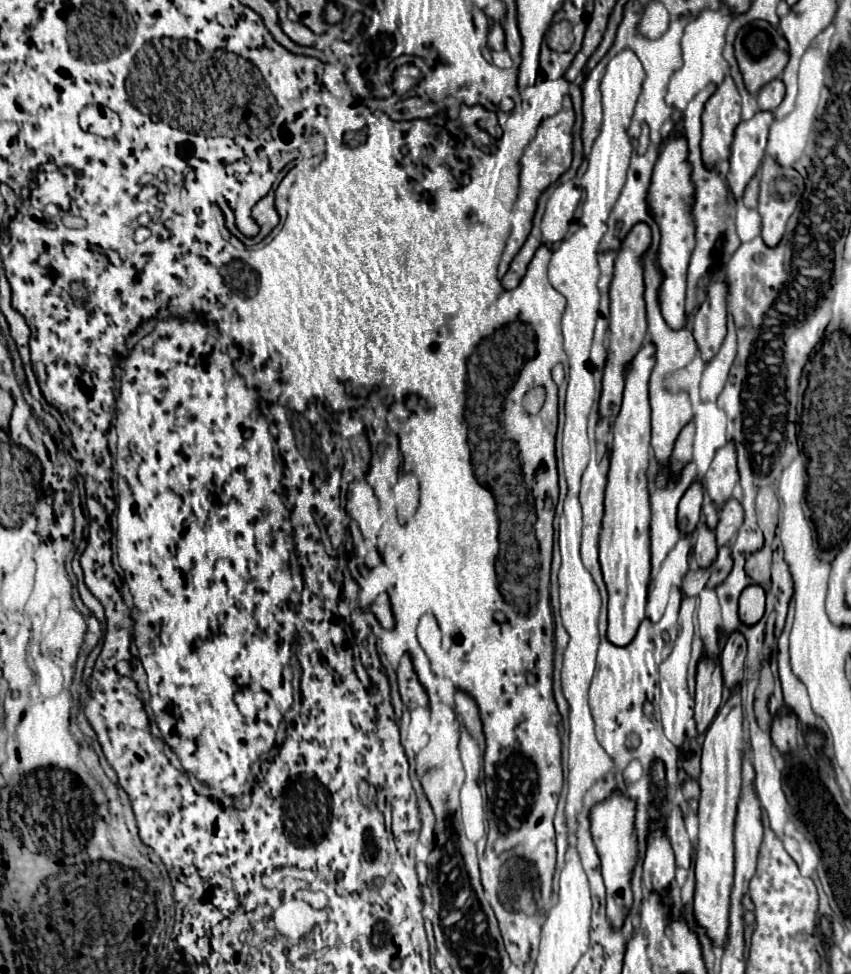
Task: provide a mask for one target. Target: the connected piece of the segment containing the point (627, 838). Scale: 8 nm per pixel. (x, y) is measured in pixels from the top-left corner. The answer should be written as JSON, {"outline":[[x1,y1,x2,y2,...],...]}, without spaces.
{"outline":[[614,793,612,797,608,797,604,803,598,803,590,811,590,823,592,823,592,827,590,827,592,839,598,849,600,861,602,861,602,875,604,875,604,883,606,883,606,891,608,891,608,919,612,925,620,927,620,923,624,921,624,911,632,903,630,877,632,877,632,869,636,865,636,855,638,855,636,835,632,831,634,803,628,797]]}

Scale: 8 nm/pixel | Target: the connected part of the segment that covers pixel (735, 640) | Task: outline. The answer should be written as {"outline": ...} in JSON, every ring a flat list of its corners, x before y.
{"outline":[[732,631,722,647,722,675,726,689,736,687,744,681,744,659,746,659,746,639,740,631]]}

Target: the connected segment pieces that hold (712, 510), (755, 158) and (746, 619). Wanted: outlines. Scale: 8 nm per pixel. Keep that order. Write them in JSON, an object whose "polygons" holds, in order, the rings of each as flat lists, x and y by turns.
{"polygons":[[[706,497,704,505,702,505,702,511,704,511,704,515,706,515,706,525,708,525,710,529,714,529,716,523,718,523,718,513,720,513,720,509]],[[758,111,752,119,742,121,736,127,730,153,730,171,728,171,728,191,734,199,740,199,746,185,756,177,768,139,768,129,772,125,772,113]],[[750,585,740,595,740,619,746,625,754,625,764,613,764,589]]]}

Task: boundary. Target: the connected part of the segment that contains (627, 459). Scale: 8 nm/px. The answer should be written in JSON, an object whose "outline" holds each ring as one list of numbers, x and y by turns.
{"outline":[[642,345,630,369,622,409,614,421,614,443,610,453,610,471,604,497,604,525,600,533,600,565,608,589,608,631,606,637,616,647,626,647,644,621,646,589,650,581,650,405,648,379,654,367,654,347]]}

